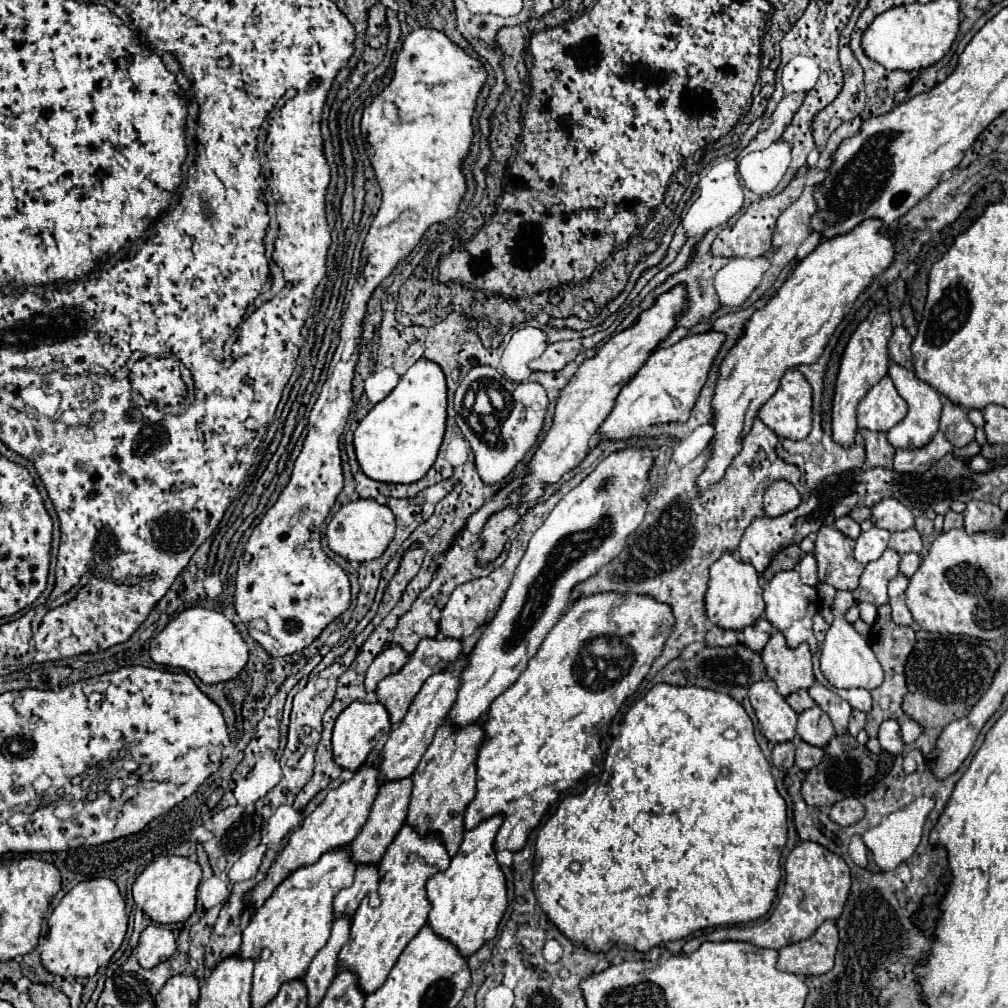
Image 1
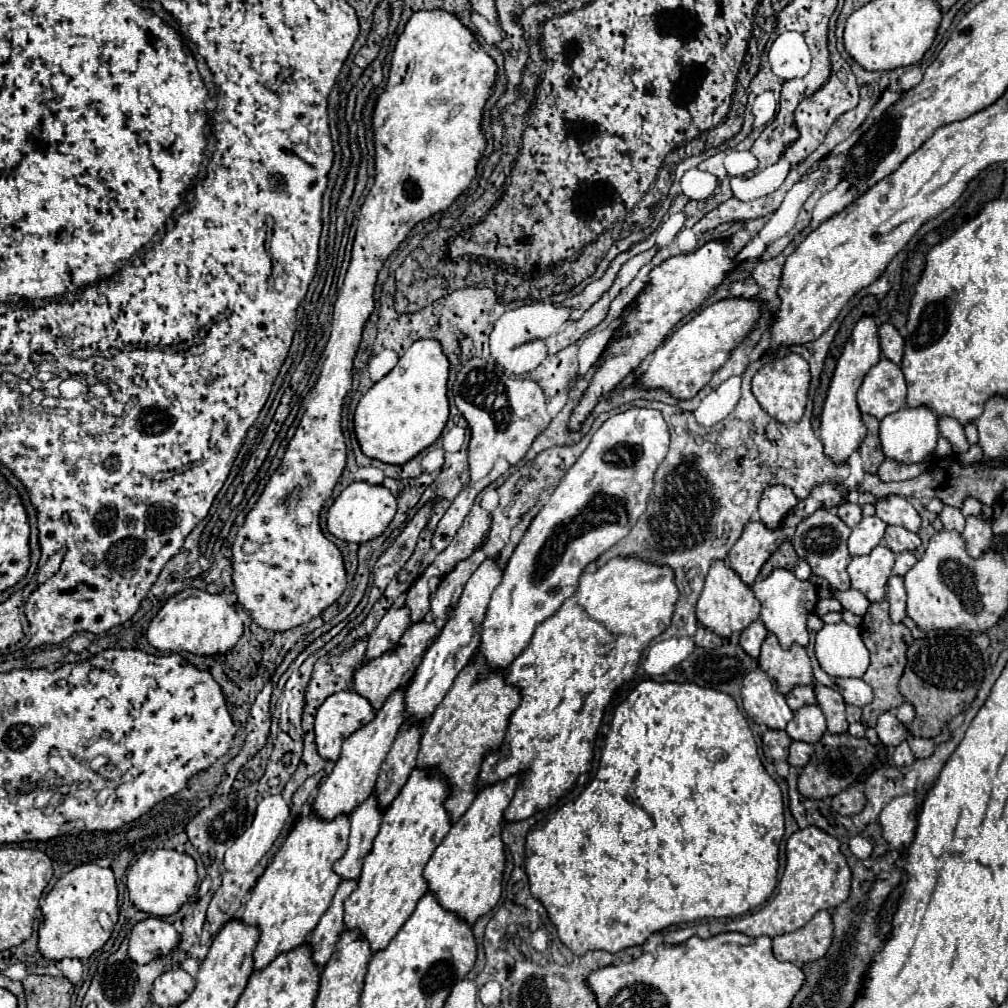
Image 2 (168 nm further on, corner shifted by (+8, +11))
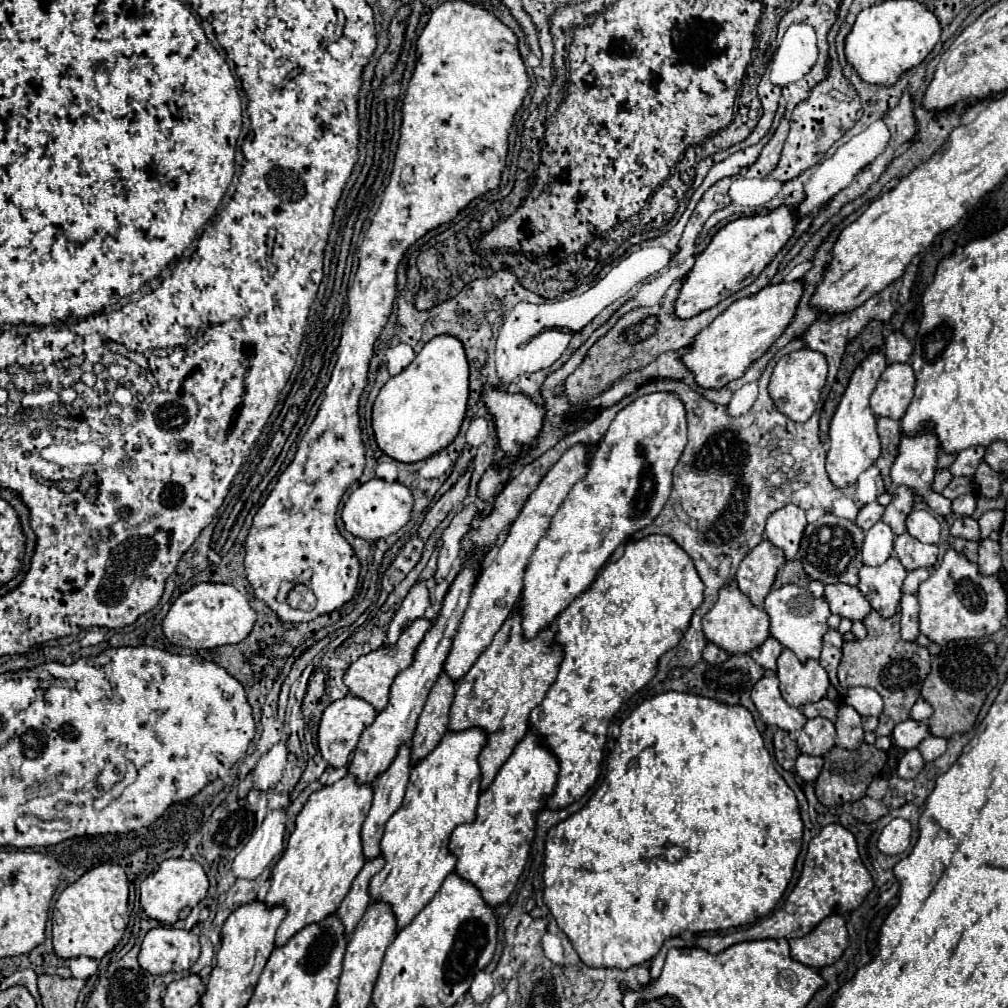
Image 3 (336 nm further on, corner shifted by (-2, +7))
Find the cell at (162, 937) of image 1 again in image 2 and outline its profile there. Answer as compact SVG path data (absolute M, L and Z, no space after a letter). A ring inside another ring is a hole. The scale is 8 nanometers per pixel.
M148 917L134 925L130 933L128 955L138 965L146 965L152 959L168 955L180 941L180 933L174 925L160 917Z

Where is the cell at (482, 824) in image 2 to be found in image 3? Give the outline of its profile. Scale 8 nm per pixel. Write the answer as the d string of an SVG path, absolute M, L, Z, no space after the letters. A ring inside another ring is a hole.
M526 733L526 737L514 747L514 753L510 755L510 759L500 767L500 771L498 771L494 783L480 795L478 807L476 807L476 819L474 819L474 823L464 823L464 825L458 825L458 827L454 829L454 833L452 833L452 837L450 837L450 845L448 845L450 853L456 857L456 869L454 869L454 871L456 871L458 877L462 877L462 879L466 879L468 883L472 883L474 887L478 887L478 891L482 893L482 899L484 899L484 903L486 903L488 907L498 907L498 905L504 903L504 901L508 899L508 895L514 891L514 887L516 887L516 883L518 883L518 879L520 879L520 875L522 875L522 869L524 869L524 865L526 865L526 859L528 859L528 851L530 851L528 841L532 841L532 837L534 837L534 819L536 819L536 813L544 809L544 797L548 797L548 795L554 791L554 787L556 787L556 777L558 777L558 763L556 763L556 757L554 757L546 747L542 747L542 745L538 743L538 737L536 737L536 735Z

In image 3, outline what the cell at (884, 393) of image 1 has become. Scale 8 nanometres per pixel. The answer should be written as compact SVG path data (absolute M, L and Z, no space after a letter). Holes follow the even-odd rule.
M890 363L870 397L870 407L880 417L902 419L914 397L914 373L908 363Z

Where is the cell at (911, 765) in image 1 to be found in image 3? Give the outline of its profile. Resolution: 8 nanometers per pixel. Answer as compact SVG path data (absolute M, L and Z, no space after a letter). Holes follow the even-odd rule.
M910 749L910 751L904 753L904 757L898 763L898 777L914 779L920 773L922 767L924 767L924 759L922 759L920 751L918 749Z

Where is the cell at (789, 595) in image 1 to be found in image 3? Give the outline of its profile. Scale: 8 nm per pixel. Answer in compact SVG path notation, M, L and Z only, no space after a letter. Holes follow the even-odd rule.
M782 585L780 589L772 589L768 593L764 609L770 615L770 635L794 651L800 661L820 657L822 635L828 631L826 619L830 617L828 601L824 597L814 597L808 589L798 585Z

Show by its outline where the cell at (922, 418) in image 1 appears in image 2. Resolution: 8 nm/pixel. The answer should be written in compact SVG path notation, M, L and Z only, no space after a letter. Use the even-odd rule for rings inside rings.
M916 407L916 409L900 409L892 415L886 415L880 421L880 441L882 451L888 459L894 459L898 463L922 463L928 455L934 453L938 439L938 417L928 407Z

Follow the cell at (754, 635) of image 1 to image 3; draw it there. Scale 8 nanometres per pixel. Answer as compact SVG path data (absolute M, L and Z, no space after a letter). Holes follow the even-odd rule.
M768 637L760 647L756 647L756 649L750 651L750 657L758 665L762 665L764 669L774 671L776 669L776 657L780 655L780 651L782 651L782 645L774 637Z

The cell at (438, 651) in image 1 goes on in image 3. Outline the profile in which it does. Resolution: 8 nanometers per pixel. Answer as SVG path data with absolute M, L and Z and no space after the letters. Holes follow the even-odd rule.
M416 619L398 639L396 645L386 645L386 647L380 647L376 651L372 651L370 655L362 655L358 661L354 661L350 665L350 669L346 671L344 675L344 683L348 685L350 693L354 693L356 697L368 701L378 713L388 705L388 695L390 695L390 685L394 683L396 675L404 669L408 669L414 661L414 653L418 649L418 645L422 643L424 635L428 633L428 629L432 627L432 621L428 619Z

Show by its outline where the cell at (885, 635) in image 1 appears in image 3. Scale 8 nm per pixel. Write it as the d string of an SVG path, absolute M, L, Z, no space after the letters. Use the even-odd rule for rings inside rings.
M872 611L864 625L868 629L868 635L854 643L842 645L842 661L838 667L838 679L842 687L872 687L876 689L884 699L884 711L880 713L880 723L876 729L876 735L890 735L894 725L908 719L908 713L912 705L918 701L918 689L922 679L930 671L930 653L926 647L918 645L916 641L904 641L900 637L898 627L898 613L892 617L882 617L878 611Z

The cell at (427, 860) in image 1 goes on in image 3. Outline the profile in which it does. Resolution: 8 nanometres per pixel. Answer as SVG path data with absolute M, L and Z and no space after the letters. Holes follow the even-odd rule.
M466 729L462 733L448 731L438 747L412 767L404 801L386 823L380 841L384 869L372 877L368 887L372 901L390 905L396 917L396 931L410 925L454 871L456 857L448 851L448 839L458 825L474 819L480 795L478 753L484 743L486 735L480 729Z

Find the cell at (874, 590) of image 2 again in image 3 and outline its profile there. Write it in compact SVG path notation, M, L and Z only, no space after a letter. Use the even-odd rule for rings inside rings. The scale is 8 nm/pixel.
M888 557L888 561L878 567L862 565L858 575L858 589L870 601L870 605L878 613L882 613L882 617L892 617L896 613L902 595L900 587L906 577L906 569L898 561L898 557Z

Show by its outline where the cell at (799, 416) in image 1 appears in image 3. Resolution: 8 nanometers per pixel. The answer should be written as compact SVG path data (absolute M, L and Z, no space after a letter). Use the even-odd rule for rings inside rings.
M800 349L800 351L794 351L790 355L784 355L776 363L774 373L770 377L770 383L768 383L770 397L772 397L774 405L778 407L778 411L784 413L792 421L800 421L800 423L808 421L812 417L812 413L816 411L818 401L820 401L820 391L826 383L826 373L828 373L826 359L818 351Z

